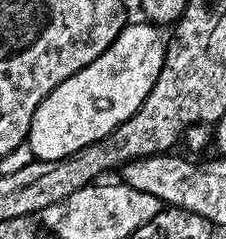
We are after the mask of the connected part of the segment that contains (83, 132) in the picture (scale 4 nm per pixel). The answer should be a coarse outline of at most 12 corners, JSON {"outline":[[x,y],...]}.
{"outline":[[125,26],[38,104],[27,141],[58,160],[130,120],[165,39]]}

